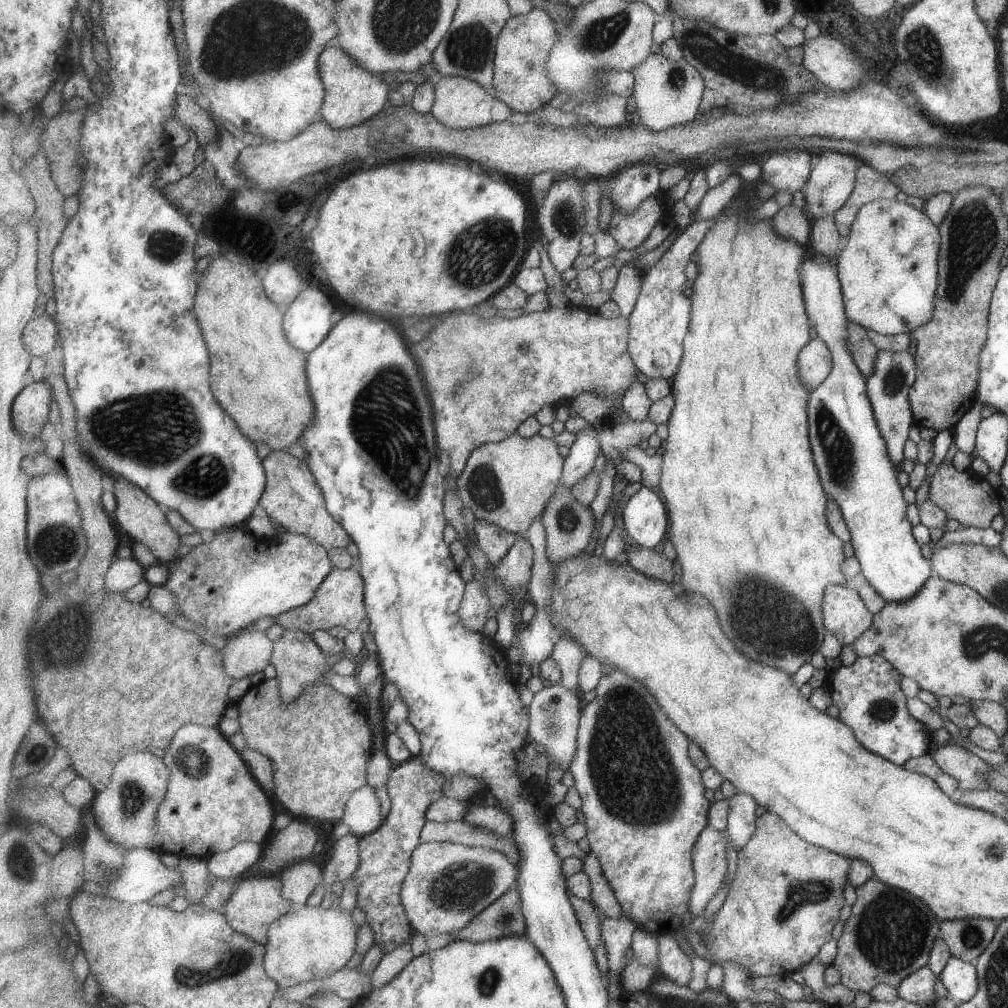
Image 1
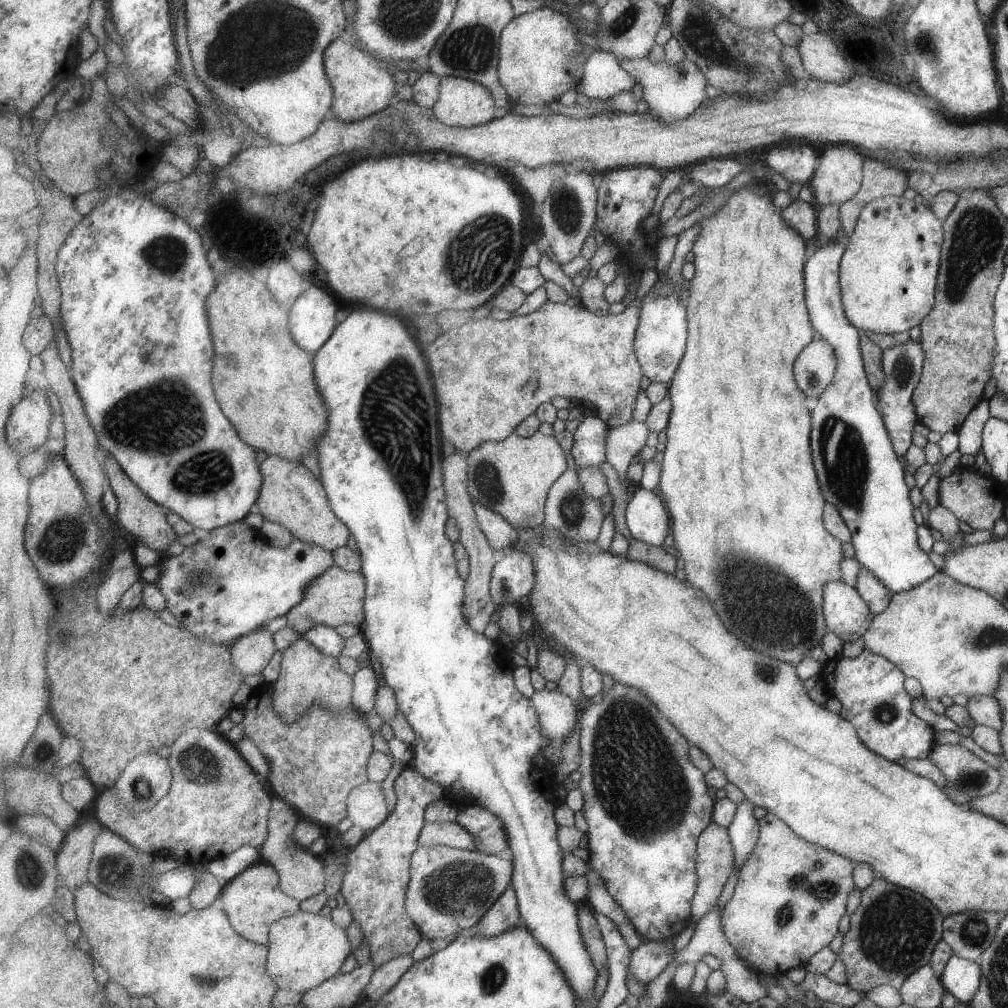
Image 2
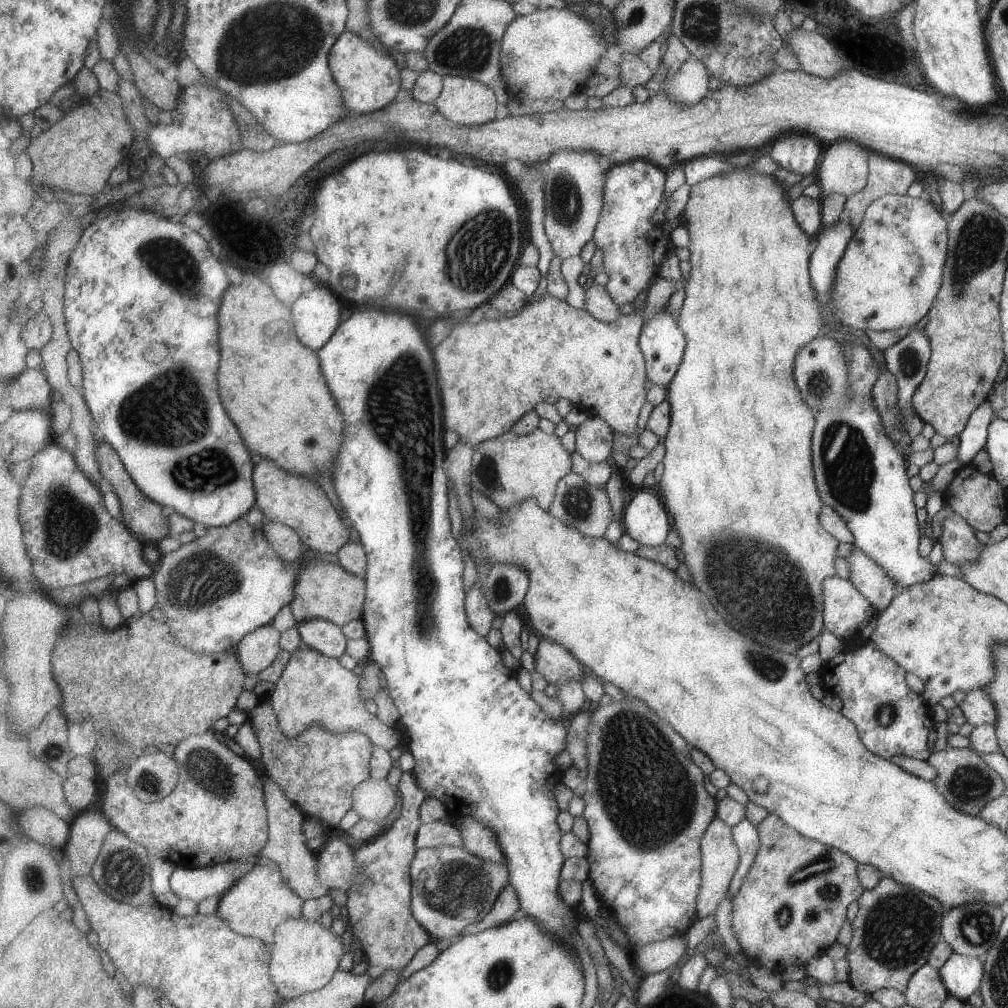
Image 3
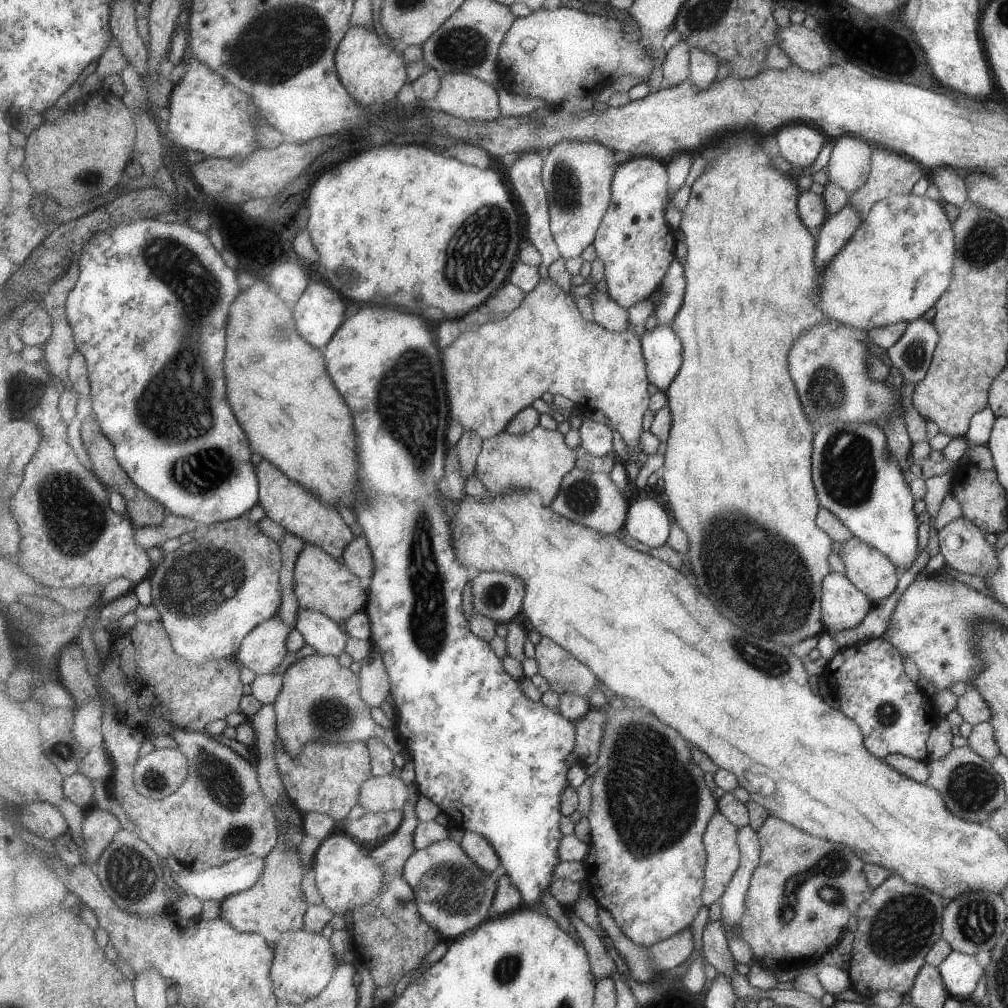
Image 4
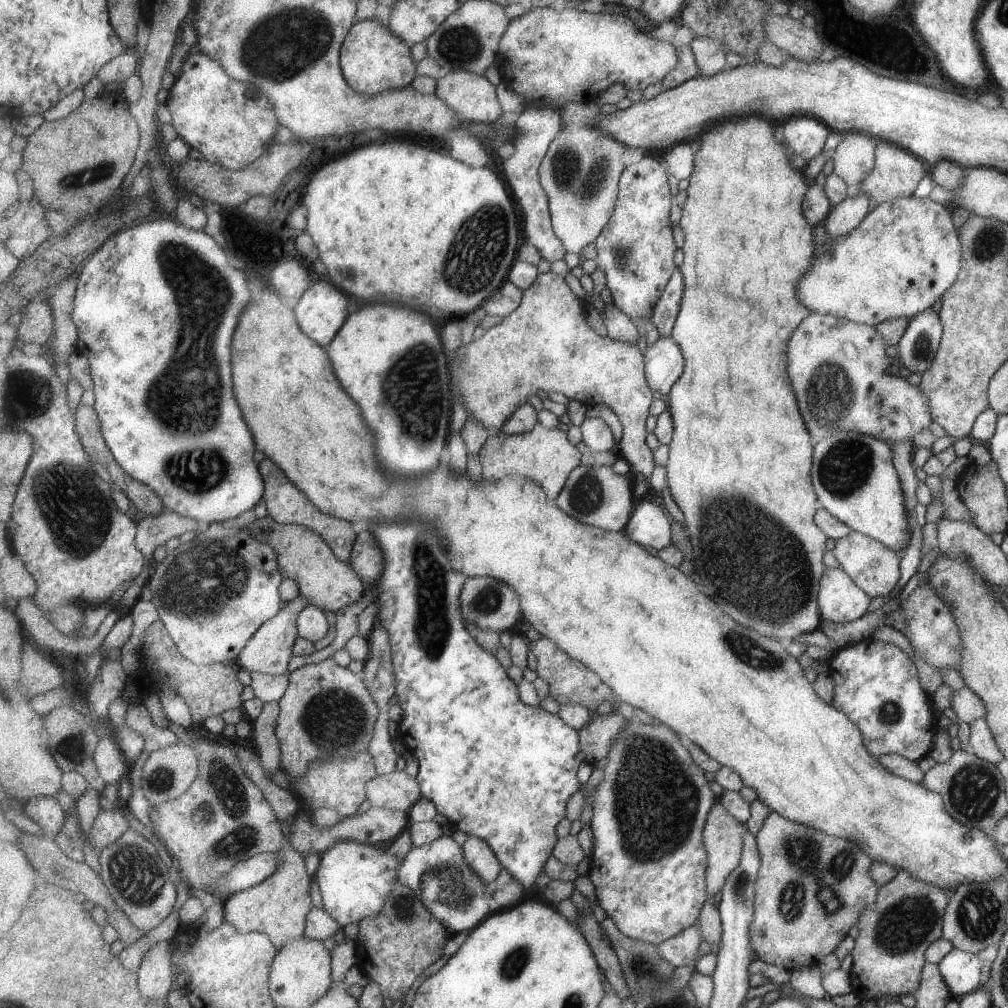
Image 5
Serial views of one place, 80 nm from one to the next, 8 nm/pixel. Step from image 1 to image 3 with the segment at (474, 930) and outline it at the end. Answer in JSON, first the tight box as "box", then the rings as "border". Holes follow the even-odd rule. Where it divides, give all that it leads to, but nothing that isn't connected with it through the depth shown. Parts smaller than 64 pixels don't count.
{"box":[481,883,521,931],"border":[[[509,883],[492,912],[481,922],[481,930],[485,931],[489,928],[501,928],[503,924],[511,924],[513,920],[517,920],[521,915],[521,902],[517,890]]]}

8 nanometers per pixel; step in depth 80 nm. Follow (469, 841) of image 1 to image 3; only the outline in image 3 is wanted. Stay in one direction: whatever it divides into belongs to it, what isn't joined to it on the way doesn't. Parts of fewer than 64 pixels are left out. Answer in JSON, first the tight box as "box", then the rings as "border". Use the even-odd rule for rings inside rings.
{"box":[417,822,465,849],"border":[[[446,822],[424,823],[417,836],[419,849],[426,847],[465,846],[463,832],[455,825]]]}

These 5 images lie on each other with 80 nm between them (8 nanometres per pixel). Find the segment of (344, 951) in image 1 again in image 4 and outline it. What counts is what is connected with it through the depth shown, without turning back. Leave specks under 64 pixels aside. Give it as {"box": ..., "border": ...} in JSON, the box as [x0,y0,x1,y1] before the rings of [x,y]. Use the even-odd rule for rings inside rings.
{"box":[270,930,342,1004],"border":[[[287,930],[281,934],[274,947],[275,955],[270,976],[272,977],[275,997],[279,1004],[305,1004],[309,998],[319,996],[332,983],[336,972],[342,964],[335,954],[333,942],[321,932]]]}

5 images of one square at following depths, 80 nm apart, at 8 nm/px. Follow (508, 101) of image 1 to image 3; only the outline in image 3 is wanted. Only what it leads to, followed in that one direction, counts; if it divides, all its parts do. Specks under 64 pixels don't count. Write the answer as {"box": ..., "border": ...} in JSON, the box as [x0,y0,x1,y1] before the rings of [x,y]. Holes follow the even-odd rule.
{"box":[500,8,611,101],"border":[[[539,8],[533,14],[517,15],[509,24],[500,54],[502,76],[513,98],[563,101],[587,87],[593,68],[609,48],[611,45],[603,38],[599,24],[590,24],[565,8]]]}

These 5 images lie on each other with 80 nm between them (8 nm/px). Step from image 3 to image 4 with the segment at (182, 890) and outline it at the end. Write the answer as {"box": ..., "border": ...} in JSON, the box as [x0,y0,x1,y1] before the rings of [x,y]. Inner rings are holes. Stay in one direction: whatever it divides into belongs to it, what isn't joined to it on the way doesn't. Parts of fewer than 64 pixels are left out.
{"box":[171,855,265,901],"border":[[[250,855],[209,870],[185,870],[172,874],[171,880],[185,892],[201,901],[225,901],[231,894],[241,893],[255,886],[263,874],[265,859]]]}

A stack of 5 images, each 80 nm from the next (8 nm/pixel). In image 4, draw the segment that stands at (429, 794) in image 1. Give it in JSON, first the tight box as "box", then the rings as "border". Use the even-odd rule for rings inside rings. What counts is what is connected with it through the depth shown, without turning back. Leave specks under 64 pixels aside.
{"box":[351,759,443,986],"border":[[[412,759],[404,764],[400,777],[411,790],[411,798],[405,804],[403,822],[381,845],[372,851],[369,850],[369,856],[379,862],[383,871],[382,890],[373,898],[373,902],[357,906],[351,915],[354,919],[352,943],[356,959],[368,967],[378,986],[399,984],[403,976],[415,970],[429,956],[429,952],[443,941],[439,932],[421,918],[416,892],[404,876],[409,858],[418,851],[415,845],[415,832],[421,822],[417,816],[417,801],[421,793],[416,782],[416,768]]]}

